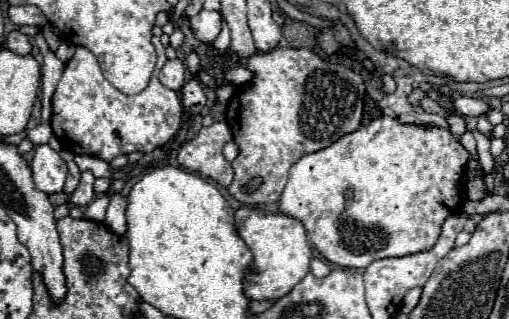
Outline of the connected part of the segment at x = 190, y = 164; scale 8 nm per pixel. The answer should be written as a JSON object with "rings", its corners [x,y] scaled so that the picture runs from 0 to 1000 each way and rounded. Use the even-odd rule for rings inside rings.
{"rings":[[[422,382],[411,401],[395,401],[391,420],[360,445],[348,476],[348,508],[395,552],[422,564],[434,583],[450,583],[458,564],[458,527],[438,495],[438,458],[454,445],[454,408],[442,382]]]}

